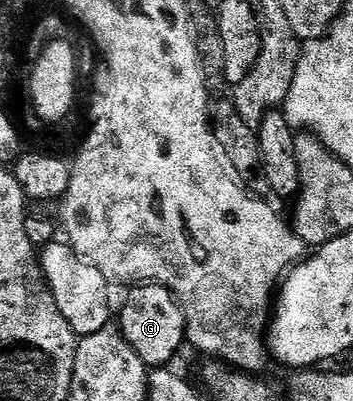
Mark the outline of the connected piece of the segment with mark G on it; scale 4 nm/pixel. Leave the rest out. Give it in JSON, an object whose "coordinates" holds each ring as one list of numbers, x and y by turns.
{"coordinates":[[140,283,132,286,123,303,123,308,117,311,117,329,125,337,141,357,141,361,149,369,163,369,182,347,185,347,187,322,181,305,175,299,175,294,168,287,159,283]]}

